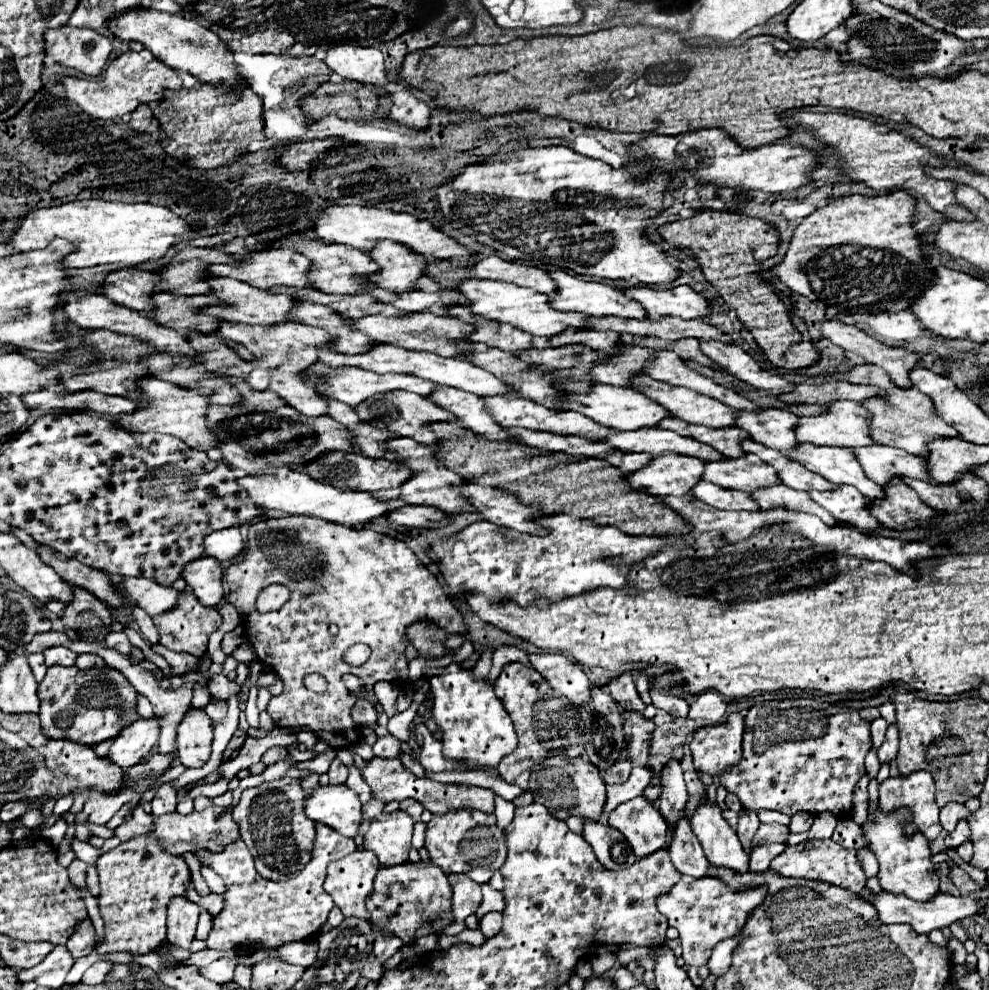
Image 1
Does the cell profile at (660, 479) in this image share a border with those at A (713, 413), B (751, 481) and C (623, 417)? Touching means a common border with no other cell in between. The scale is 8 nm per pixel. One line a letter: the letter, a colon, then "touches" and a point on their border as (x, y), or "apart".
A: apart
B: touches (704, 470)
C: apart

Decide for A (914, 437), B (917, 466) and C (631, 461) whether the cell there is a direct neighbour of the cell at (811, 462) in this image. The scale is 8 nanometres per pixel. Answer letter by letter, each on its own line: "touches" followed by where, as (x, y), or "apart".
A: apart
B: touches (865, 471)
C: apart

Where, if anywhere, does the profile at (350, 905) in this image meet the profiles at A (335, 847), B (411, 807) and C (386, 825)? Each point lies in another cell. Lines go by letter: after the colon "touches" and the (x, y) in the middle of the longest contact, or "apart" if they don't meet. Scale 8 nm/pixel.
A: touches (326, 874)
B: apart
C: touches (374, 853)

